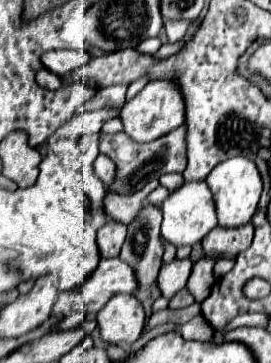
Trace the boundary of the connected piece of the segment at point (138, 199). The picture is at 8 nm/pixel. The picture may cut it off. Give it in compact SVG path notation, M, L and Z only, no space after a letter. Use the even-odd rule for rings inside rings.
M152 178L149 184L146 184L137 192L133 192L133 194L119 194L119 192L113 192L113 190L105 190L103 206L105 206L107 216L129 226L139 216L139 212L143 210L143 206L145 206L143 202L149 196L149 192L159 185L158 178Z

